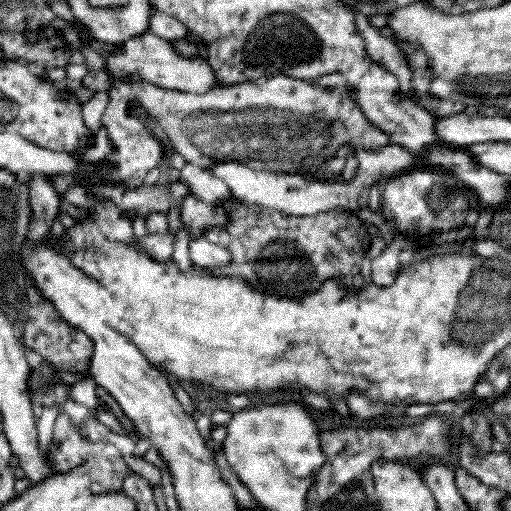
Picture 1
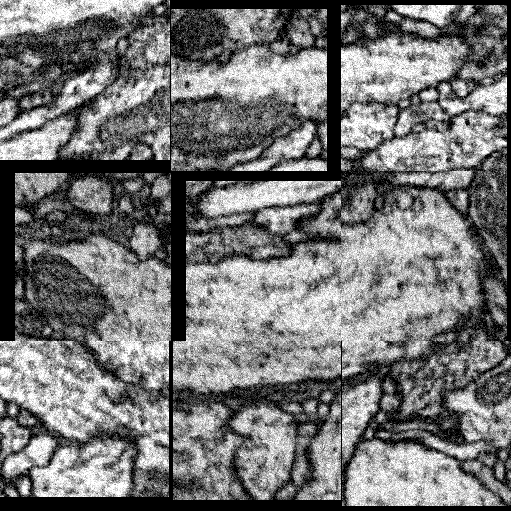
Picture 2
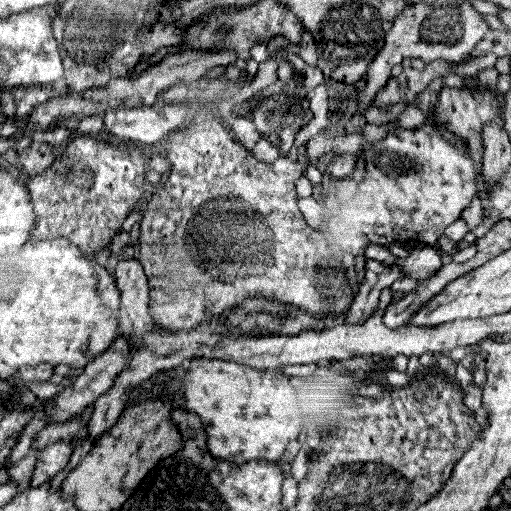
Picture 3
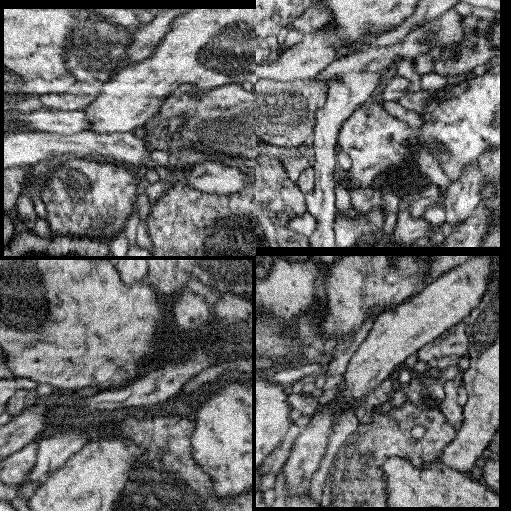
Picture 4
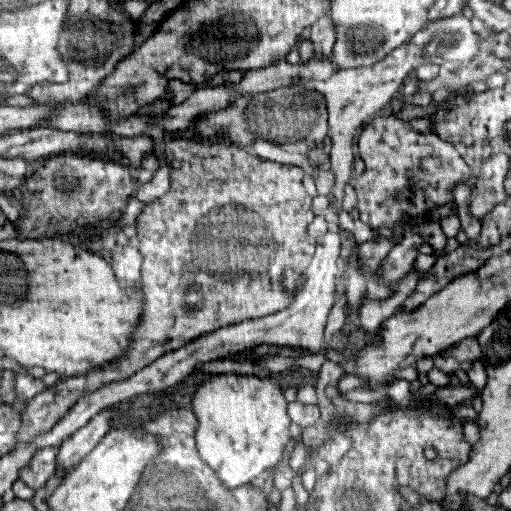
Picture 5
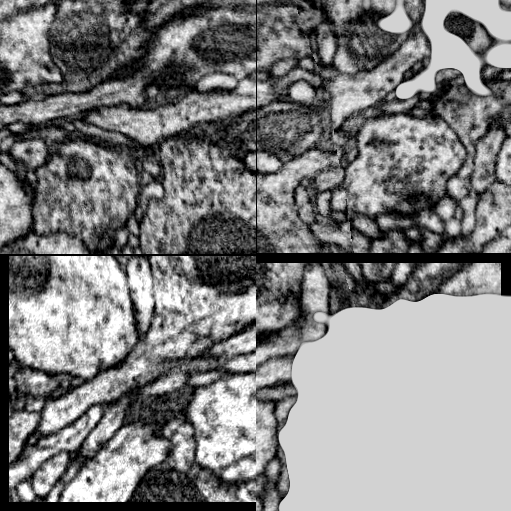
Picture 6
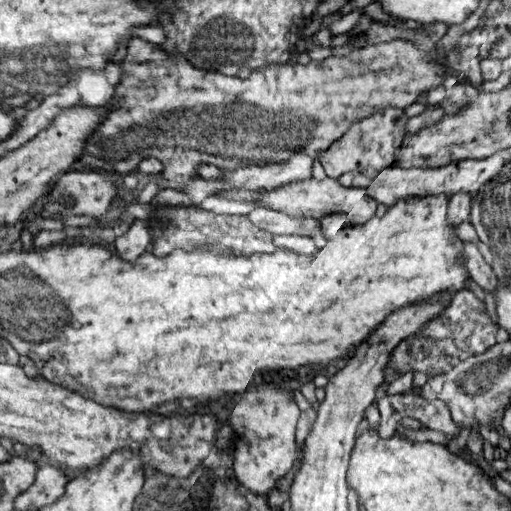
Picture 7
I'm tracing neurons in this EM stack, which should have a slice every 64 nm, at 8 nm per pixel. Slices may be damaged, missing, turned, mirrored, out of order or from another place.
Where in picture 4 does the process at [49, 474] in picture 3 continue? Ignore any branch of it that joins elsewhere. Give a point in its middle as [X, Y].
[14, 470]

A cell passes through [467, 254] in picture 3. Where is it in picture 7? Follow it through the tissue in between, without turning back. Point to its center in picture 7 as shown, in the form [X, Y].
[499, 122]

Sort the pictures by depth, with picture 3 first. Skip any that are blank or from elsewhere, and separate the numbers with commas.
3, 6, 5, 4, 1, 7, 2

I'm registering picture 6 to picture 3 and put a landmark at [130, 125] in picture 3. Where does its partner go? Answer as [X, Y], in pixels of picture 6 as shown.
[125, 125]

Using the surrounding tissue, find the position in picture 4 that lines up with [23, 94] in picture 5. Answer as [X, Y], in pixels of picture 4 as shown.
[22, 101]

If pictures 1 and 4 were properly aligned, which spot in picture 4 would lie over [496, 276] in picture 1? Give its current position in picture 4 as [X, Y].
[16, 273]

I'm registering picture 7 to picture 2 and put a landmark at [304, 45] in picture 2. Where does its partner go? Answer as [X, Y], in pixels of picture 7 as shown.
[314, 57]

